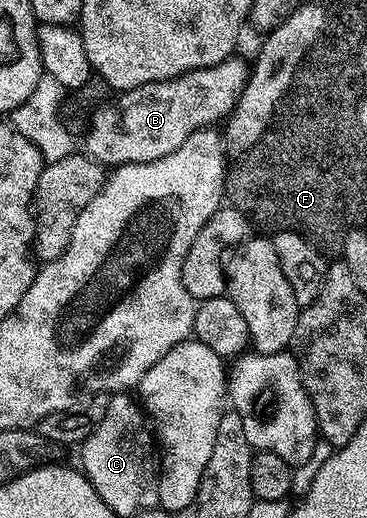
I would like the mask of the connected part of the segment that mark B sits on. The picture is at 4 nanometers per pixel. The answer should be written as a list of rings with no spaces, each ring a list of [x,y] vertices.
[[[230,58],[210,68],[191,70],[169,80],[156,80],[122,91],[114,104],[106,103],[92,113],[93,121],[87,124],[84,137],[84,151],[102,166],[116,166],[155,162],[171,154],[171,150],[179,150],[193,132],[216,125],[213,124],[216,120],[224,121],[237,105],[251,71],[246,61],[244,64],[237,59]]]

